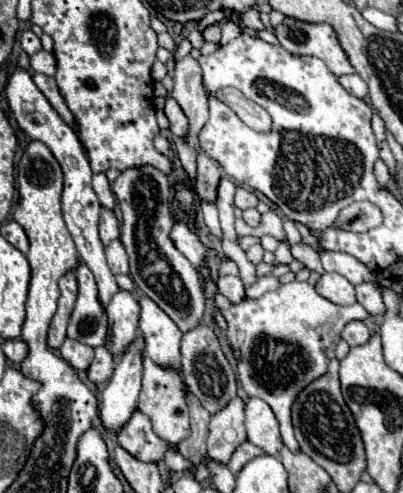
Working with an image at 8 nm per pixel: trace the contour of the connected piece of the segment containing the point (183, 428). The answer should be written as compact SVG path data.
M149 357L143 359L143 387L141 387L137 409L151 419L153 431L171 445L189 437L189 409L185 403L185 395L187 393L183 387L183 377L177 371L159 367Z

